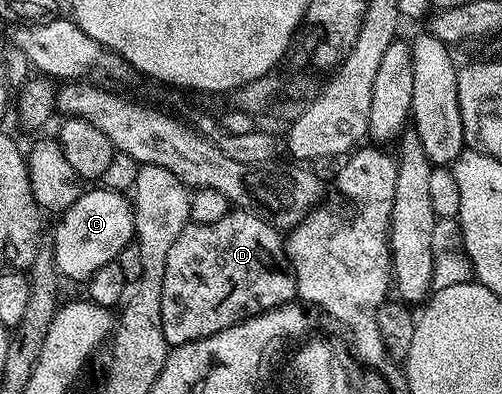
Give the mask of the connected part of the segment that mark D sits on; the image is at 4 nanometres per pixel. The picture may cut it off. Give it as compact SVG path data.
M230 210L209 224L189 222L182 234L178 234L174 246L170 246L162 290L162 334L166 334L170 346L218 334L260 312L281 308L297 299L296 276L288 262L288 249L281 229L252 210Z

